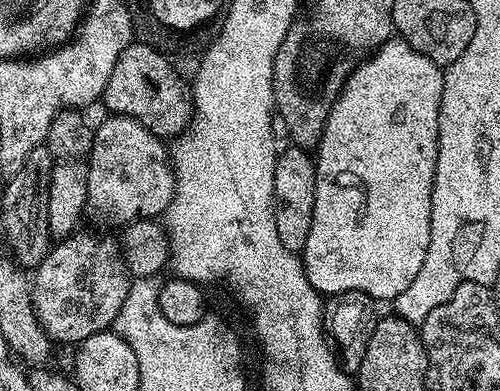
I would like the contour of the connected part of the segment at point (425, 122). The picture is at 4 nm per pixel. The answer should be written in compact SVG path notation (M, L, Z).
M401 38L384 41L370 53L367 61L351 69L351 75L343 82L339 98L331 108L325 130L319 139L319 146L314 153L315 162L315 197L319 200L319 284L317 291L324 297L336 296L342 292L364 292L376 302L394 302L397 294L421 274L425 254L429 250L429 230L431 229L431 195L433 178L437 166L437 146L439 145L439 111L441 110L441 90L443 89L444 69L434 64L425 54L413 50Z

